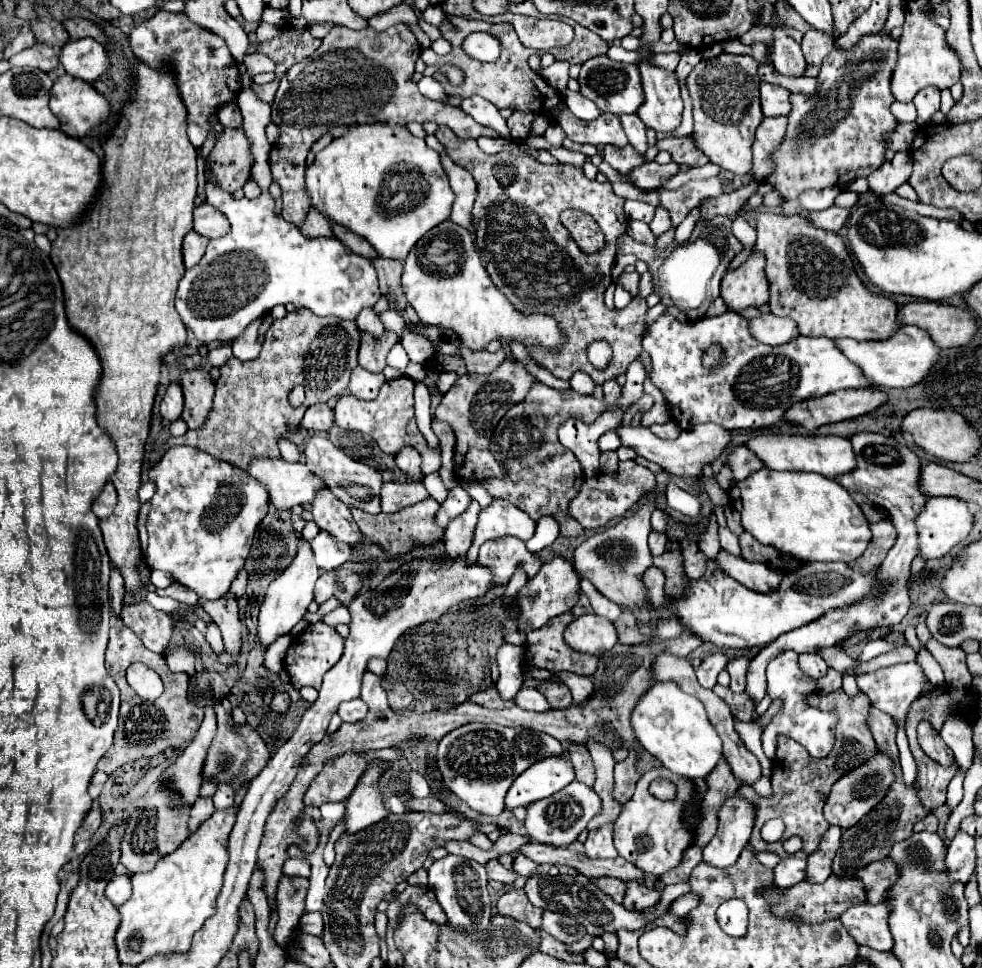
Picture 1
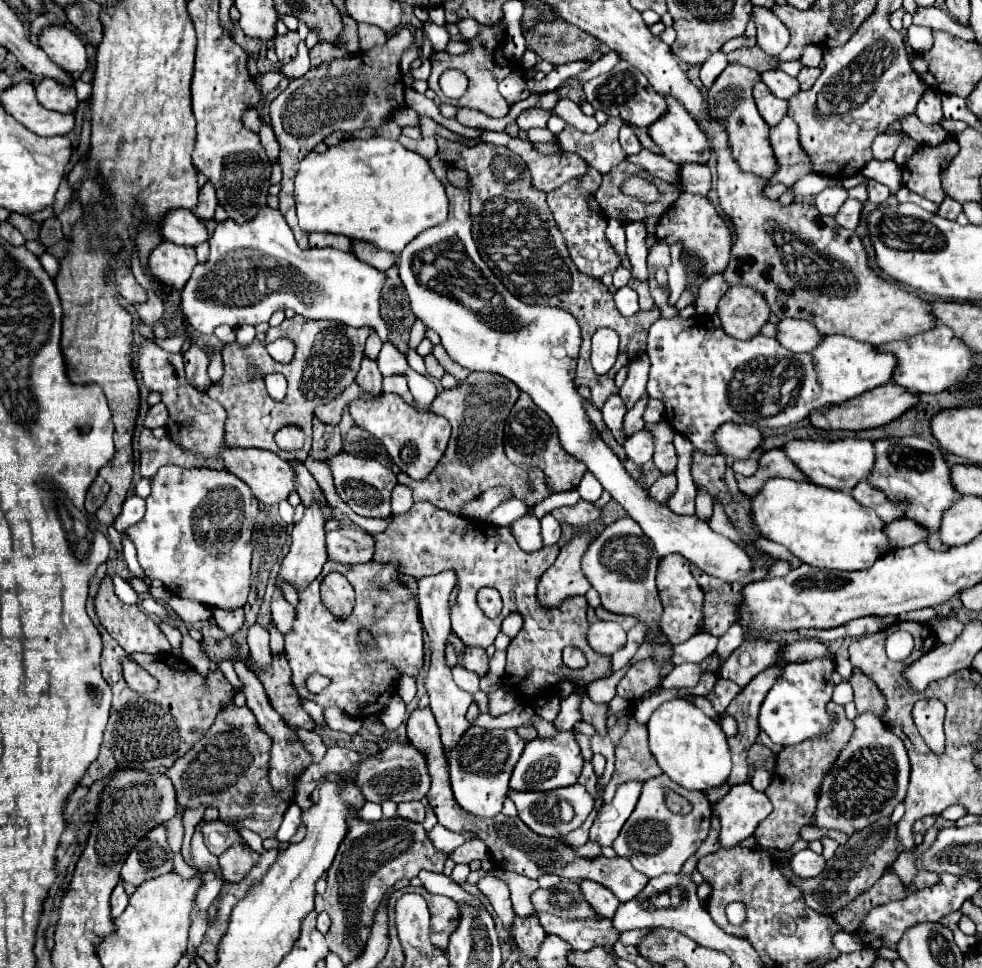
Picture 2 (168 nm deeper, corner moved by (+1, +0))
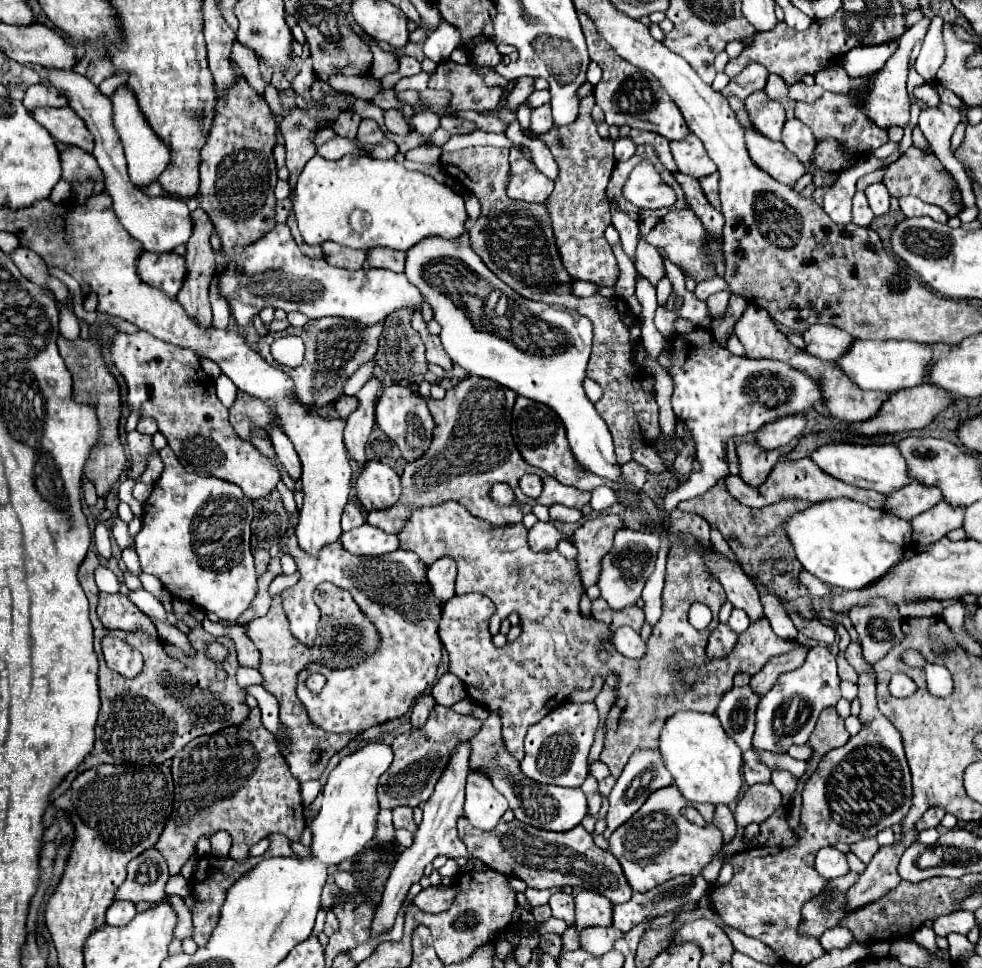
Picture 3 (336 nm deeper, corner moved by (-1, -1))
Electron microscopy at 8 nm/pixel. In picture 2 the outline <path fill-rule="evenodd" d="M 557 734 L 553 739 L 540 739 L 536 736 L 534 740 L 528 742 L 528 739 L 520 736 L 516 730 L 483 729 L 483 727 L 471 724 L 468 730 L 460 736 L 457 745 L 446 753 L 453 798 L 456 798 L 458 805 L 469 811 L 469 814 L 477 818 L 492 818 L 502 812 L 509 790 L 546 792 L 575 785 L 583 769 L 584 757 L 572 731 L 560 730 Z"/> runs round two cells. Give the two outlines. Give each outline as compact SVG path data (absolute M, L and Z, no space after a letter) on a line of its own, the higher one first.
M471 724L460 736L454 748L447 751L449 784L453 798L462 809L477 818L492 818L500 814L509 794L509 781L520 760L528 739L512 729L483 729Z
M559 731L553 739L540 739L538 736L530 740L509 781L509 790L523 791L551 791L562 787L575 785L580 778L584 757L576 743L572 731Z

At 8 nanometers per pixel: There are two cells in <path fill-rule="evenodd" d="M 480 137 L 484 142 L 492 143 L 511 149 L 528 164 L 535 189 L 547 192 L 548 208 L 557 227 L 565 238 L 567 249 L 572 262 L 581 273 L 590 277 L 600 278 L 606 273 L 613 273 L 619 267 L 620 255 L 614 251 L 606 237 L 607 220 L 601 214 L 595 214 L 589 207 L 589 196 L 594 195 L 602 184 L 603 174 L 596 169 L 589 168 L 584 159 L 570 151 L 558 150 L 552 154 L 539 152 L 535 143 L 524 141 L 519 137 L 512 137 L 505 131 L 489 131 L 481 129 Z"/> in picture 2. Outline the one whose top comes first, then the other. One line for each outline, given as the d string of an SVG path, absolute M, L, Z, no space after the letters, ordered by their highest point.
M481 129L480 137L484 142L492 143L511 149L528 164L535 189L550 192L557 189L570 179L580 178L589 171L584 159L570 151L558 150L552 154L539 152L535 143L524 141L519 137L512 137L505 131L489 131Z
M589 168L580 178L568 180L557 189L547 192L548 208L557 227L565 238L567 249L572 262L581 273L590 277L600 278L606 273L613 273L619 267L620 255L614 251L606 237L607 220L601 214L595 214L589 207L589 196L594 195L602 184L603 174L596 169Z

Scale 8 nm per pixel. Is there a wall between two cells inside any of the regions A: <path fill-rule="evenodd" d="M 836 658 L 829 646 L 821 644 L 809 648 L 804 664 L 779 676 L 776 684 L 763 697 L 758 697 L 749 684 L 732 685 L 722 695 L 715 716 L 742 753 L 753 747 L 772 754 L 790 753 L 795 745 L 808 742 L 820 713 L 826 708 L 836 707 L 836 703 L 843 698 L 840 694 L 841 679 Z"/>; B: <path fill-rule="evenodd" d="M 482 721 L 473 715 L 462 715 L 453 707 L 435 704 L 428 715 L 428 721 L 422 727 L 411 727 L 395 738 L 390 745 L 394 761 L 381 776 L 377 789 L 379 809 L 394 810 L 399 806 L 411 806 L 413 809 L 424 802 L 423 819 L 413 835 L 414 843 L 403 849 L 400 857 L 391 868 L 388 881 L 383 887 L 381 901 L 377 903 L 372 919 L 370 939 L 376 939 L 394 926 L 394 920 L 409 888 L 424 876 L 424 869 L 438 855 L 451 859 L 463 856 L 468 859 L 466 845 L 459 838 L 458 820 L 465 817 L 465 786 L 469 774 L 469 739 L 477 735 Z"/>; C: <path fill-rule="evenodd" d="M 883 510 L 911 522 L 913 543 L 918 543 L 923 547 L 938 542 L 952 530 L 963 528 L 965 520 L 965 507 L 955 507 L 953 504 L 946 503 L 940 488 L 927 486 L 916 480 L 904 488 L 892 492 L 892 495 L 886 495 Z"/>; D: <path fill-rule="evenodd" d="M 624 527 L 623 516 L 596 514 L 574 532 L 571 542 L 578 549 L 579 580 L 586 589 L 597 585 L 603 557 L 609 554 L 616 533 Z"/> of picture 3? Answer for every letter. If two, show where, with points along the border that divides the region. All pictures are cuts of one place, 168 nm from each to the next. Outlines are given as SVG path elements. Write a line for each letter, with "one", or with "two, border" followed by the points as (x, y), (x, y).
A: two, border (761, 697), (755, 714), (754, 731), (751, 741), (753, 746)
B: two, border (468, 741), (462, 740), (454, 748), (445, 769), (435, 783), (434, 789), (425, 803)
C: two, border (943, 501), (936, 503), (926, 511), (918, 513), (908, 520)
D: one

